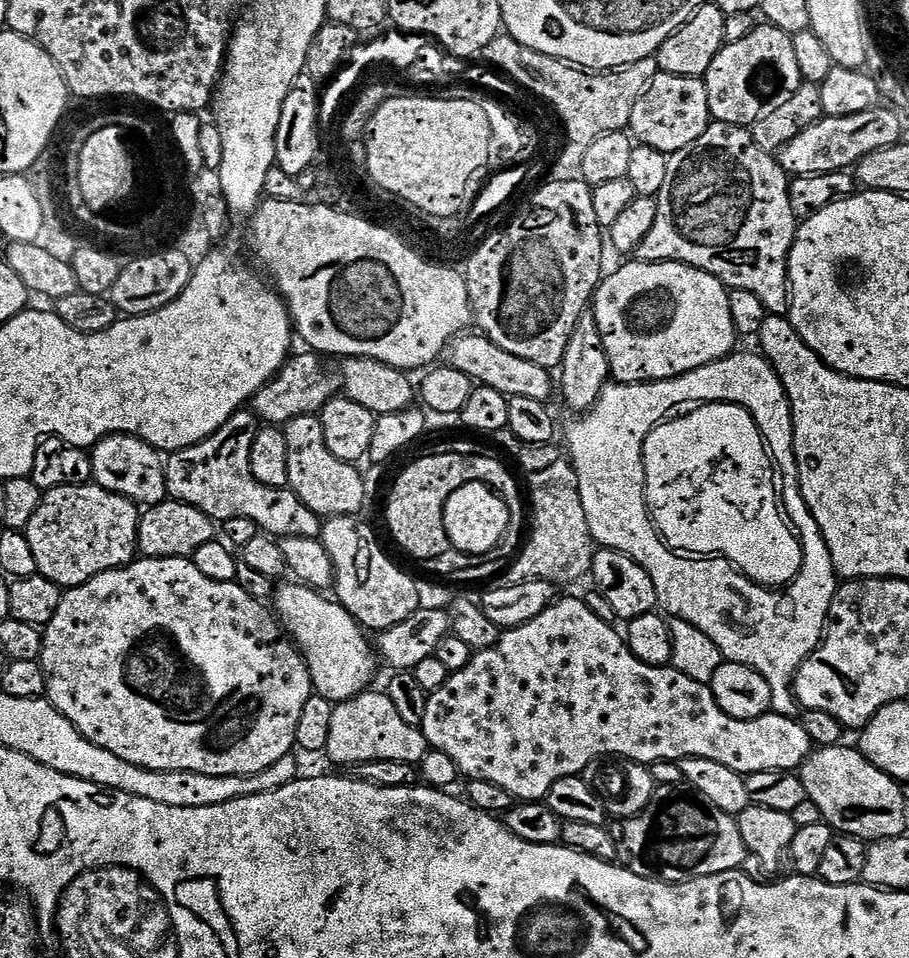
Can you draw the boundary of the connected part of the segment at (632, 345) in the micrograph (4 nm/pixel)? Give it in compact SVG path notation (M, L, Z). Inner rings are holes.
M676 260L661 264L631 263L622 265L617 272L609 271L601 279L594 297L596 325L608 355L608 371L615 383L651 384L654 380L672 380L715 360L723 360L737 347L734 318L730 318L729 289L718 278Z

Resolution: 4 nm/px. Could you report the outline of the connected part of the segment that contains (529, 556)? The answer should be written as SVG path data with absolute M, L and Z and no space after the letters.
M561 458L558 462L554 462L554 466L549 466L548 469L541 472L533 472L527 477L528 488L532 491L532 500L530 496L530 516L532 512L532 537L528 540L528 545L524 548L524 553L517 558L512 564L512 569L502 577L505 584L517 584L518 582L530 582L531 580L545 580L551 584L557 586L563 586L563 584L572 584L575 580L580 580L589 575L592 571L592 560L597 554L598 548L592 539L590 534L590 522L586 522L586 510L582 510L582 494L580 493L580 487L578 486L578 474L573 470L571 463L567 459Z

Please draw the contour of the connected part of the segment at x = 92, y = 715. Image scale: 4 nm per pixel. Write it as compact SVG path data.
M185 557L137 558L124 568L115 568L109 572L103 572L94 578L90 578L90 582L86 582L82 586L69 588L64 592L64 597L54 614L54 618L43 629L43 633L44 649L39 662L46 670L47 699L51 700L56 709L80 731L80 735L86 737L90 742L94 742L94 746L102 746L102 750L110 750L110 754L118 754L118 758L122 758L122 762L130 762L130 766L138 766L155 772L193 772L194 774L210 774L211 776L253 776L270 766L274 766L274 762L278 762L283 756L289 755L293 751L303 706L313 691L312 682L308 675L308 666L304 663L300 649L286 635L279 619L267 603L255 600L237 582L214 582L214 578L206 578L206 574L202 574L202 570L198 570L198 566L194 566L191 559Z

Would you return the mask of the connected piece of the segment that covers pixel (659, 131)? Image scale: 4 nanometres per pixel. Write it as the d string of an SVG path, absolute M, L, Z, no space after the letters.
M661 71L634 106L630 132L639 143L671 154L698 142L711 120L710 102L701 77L679 76Z

